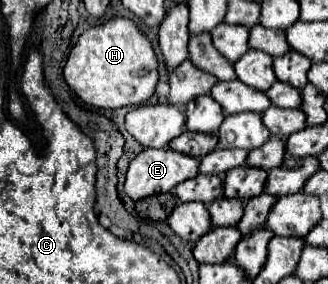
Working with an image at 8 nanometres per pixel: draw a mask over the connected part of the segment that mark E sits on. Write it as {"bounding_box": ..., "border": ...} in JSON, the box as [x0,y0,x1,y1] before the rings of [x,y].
{"bounding_box":[125,148,199,200],"border":[[[147,148],[143,152],[139,152],[127,170],[127,180],[125,180],[125,192],[133,198],[133,200],[141,200],[147,198],[151,194],[161,194],[161,192],[171,192],[179,182],[187,180],[187,178],[195,178],[199,172],[199,160],[191,158],[187,154],[177,154],[175,150],[155,150],[155,148]]]}

